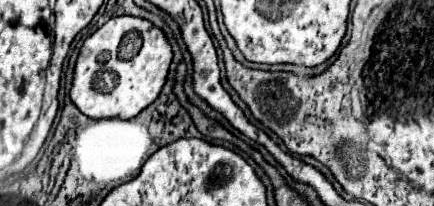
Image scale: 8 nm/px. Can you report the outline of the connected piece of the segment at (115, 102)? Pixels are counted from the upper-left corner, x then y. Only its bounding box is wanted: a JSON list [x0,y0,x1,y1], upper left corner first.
[70,17,172,119]

